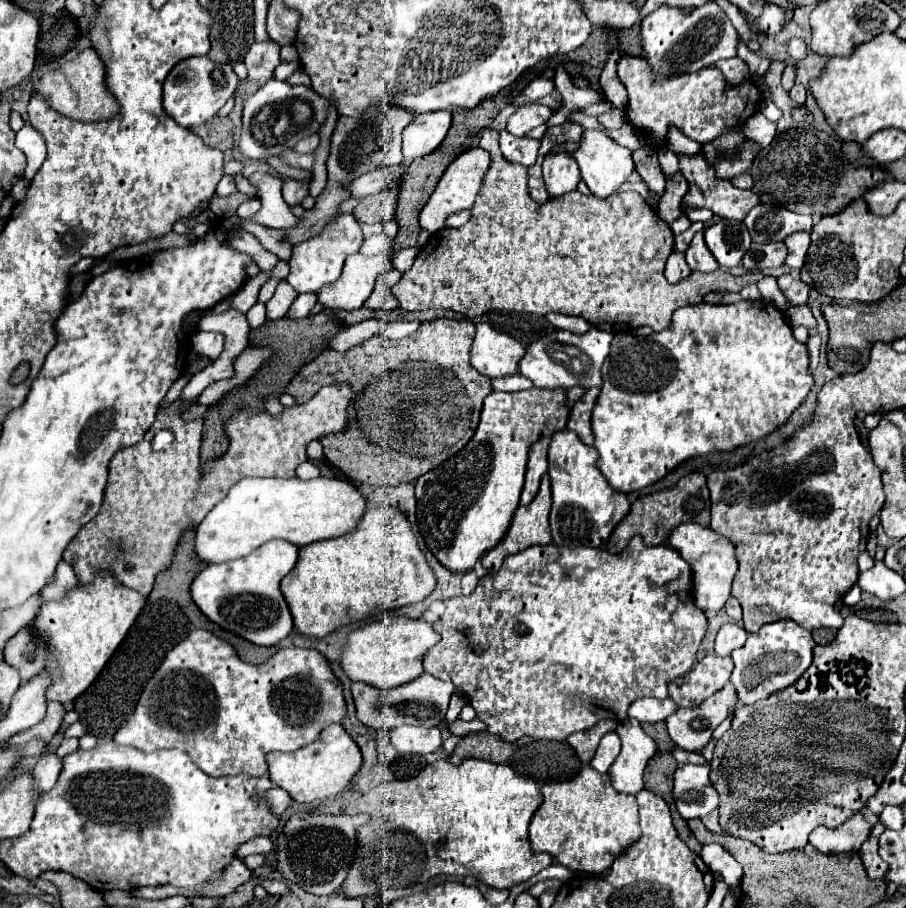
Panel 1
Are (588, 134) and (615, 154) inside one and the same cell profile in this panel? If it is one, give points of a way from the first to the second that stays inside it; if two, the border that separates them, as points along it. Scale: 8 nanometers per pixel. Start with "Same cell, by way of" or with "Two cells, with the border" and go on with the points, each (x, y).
Same cell, by way of (602, 143)

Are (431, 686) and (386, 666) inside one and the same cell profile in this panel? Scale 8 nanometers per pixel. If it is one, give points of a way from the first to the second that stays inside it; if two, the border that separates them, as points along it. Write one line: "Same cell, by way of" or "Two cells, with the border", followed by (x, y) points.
Two cells, with the border (352, 682), (363, 682), (367, 683), (367, 685), (379, 687), (379, 689), (389, 690), (400, 687), (405, 683), (410, 683), (424, 672)

